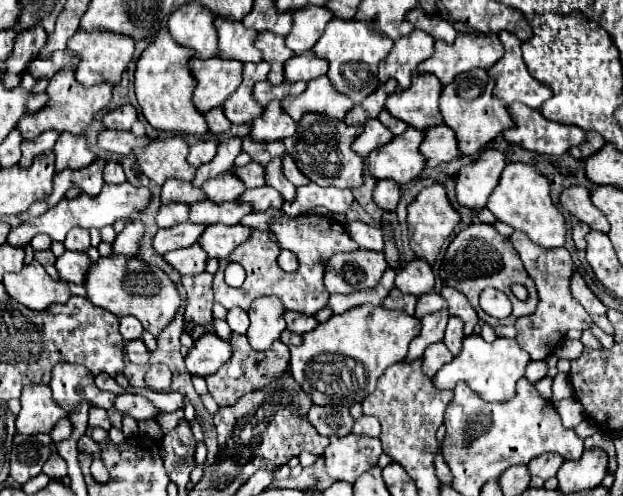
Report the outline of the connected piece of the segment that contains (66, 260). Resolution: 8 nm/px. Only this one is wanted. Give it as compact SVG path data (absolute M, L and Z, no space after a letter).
M65 252L61 258L57 258L57 272L63 280L71 284L85 284L87 270L91 266L91 260L85 252Z

